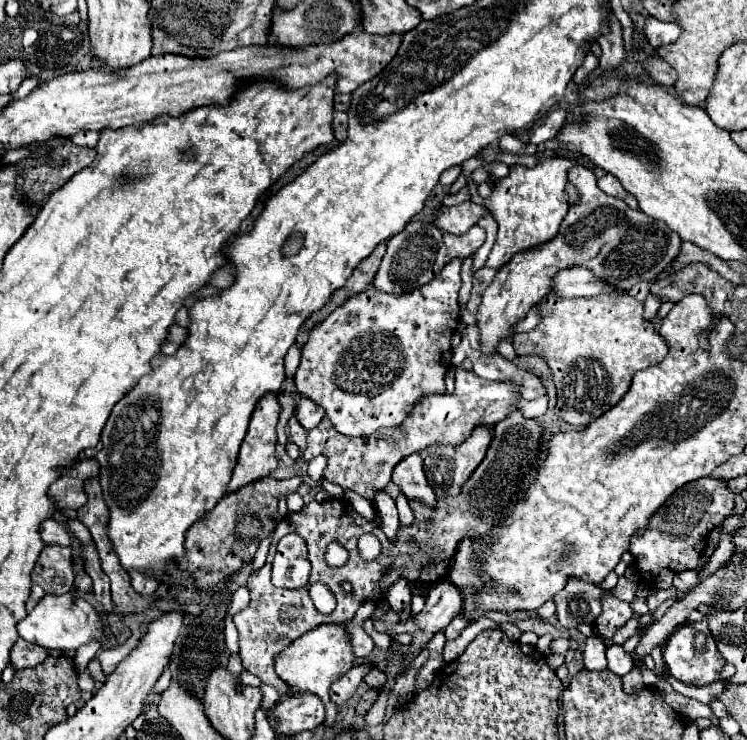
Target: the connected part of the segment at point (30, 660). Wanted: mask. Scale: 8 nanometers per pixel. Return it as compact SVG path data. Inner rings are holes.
M17 640L15 648L11 650L11 666L15 670L23 670L23 668L33 668L37 664L41 664L47 658L45 648L37 648L35 644L27 644L25 640Z

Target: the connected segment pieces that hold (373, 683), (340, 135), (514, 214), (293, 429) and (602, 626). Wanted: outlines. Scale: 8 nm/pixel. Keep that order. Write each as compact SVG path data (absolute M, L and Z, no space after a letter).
M373 668L373 670L365 676L365 684L371 686L371 688L375 688L375 690L381 690L381 688L385 686L385 682L387 682L387 676L385 676L381 670L377 670L377 668Z
M333 112L333 136L335 140L345 140L345 128L347 128L347 114L345 112Z
M555 156L555 158L547 158L537 162L533 168L525 168L525 166L511 166L509 174L501 180L495 182L491 196L481 198L477 192L477 185L473 182L471 175L467 177L467 186L471 195L471 200L476 204L483 204L491 210L493 218L499 224L499 232L497 232L497 240L495 246L489 254L489 260L485 266L489 268L501 268L503 264L507 264L517 252L527 250L527 248L535 248L547 240L551 240L557 230L561 220L567 214L569 208L569 200L567 200L567 172L573 166L585 166L591 168L595 172L597 178L601 178L605 172L597 166L593 166L591 162L579 158L569 158L569 156Z
M291 418L289 420L289 440L297 444L301 450L305 450L305 436L307 436L305 428L301 428L301 424L297 424L295 418Z
M613 594L601 596L601 614L595 620L595 630L599 636L611 640L617 628L621 628L629 618L633 618L633 612L627 602L619 600Z

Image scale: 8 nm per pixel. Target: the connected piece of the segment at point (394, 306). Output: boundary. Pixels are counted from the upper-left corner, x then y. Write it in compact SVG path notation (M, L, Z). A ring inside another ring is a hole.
M451 260L431 284L411 294L385 294L369 286L361 296L349 298L325 322L311 330L295 372L297 392L321 406L331 424L345 436L369 436L379 428L401 424L421 396L445 392L443 378L451 366L449 340L459 324L459 288L461 260Z

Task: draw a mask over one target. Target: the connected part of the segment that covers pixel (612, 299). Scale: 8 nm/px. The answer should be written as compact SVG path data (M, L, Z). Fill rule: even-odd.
M627 292L601 294L595 298L561 298L557 294L547 294L537 304L537 312L541 314L537 328L525 334L515 334L513 348L517 356L537 354L547 362L557 388L555 412L559 414L559 418L573 426L587 426L597 416L605 414L629 390L633 374L637 370L645 370L659 364L669 350L661 336L653 332L653 324L643 320L643 304L631 298Z

